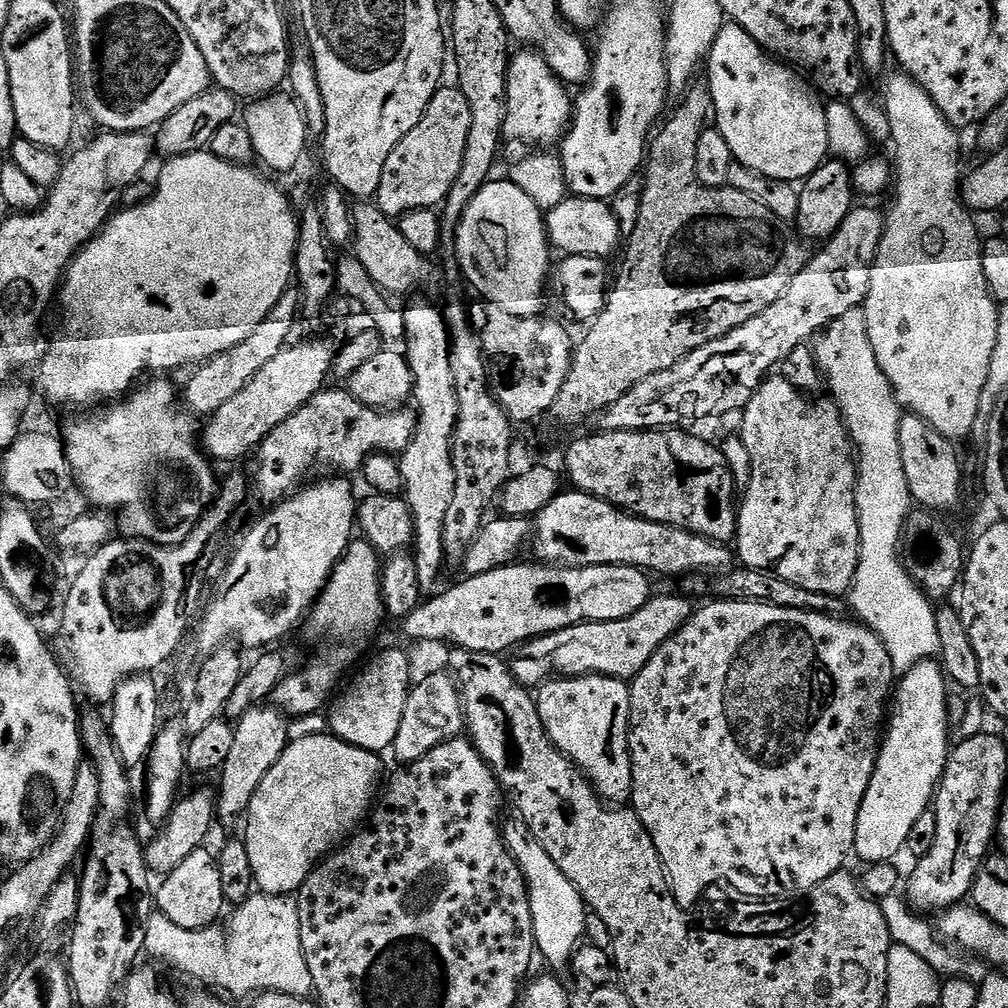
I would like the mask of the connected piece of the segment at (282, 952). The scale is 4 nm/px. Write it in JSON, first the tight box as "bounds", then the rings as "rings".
{"bounds":[144,894,314,998],"rings":[[[253,894],[233,912],[236,913],[223,932],[220,926],[183,929],[166,914],[153,910],[146,922],[144,952],[201,980],[204,983],[201,985],[209,989],[229,992],[224,993],[229,997],[252,998],[262,992],[311,997],[314,989],[310,966],[306,966],[306,954],[302,950],[299,903],[292,896]]]}

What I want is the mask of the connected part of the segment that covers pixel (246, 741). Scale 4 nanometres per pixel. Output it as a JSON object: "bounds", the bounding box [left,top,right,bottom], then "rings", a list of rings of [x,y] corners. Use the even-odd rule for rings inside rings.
{"bounds":[215,706,290,817],"rings":[[[253,706],[246,715],[235,721],[234,742],[230,755],[224,759],[224,767],[219,769],[220,792],[215,793],[215,811],[222,817],[243,817],[248,811],[250,802],[266,774],[282,758],[288,749],[290,735],[288,736],[289,717],[275,706]]]}

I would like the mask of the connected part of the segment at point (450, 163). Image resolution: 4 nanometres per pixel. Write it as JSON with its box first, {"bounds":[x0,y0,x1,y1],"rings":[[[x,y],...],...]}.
{"bounds":[374,90,470,218],"rings":[[[459,90],[444,91],[437,91],[422,114],[422,122],[394,146],[382,166],[374,204],[384,216],[401,218],[410,212],[442,205],[462,168],[466,134],[470,134],[470,106]]]}

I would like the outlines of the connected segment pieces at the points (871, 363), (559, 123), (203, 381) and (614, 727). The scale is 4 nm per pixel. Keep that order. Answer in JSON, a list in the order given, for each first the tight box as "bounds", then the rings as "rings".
[{"bounds":[815,308,940,674],"rings":[[[860,308],[850,310],[850,314],[842,314],[842,318],[828,325],[815,337],[815,344],[816,363],[820,365],[826,388],[833,392],[829,393],[840,406],[840,412],[844,415],[844,425],[848,427],[848,435],[852,437],[854,452],[858,457],[856,513],[860,527],[860,561],[856,581],[850,589],[850,608],[851,611],[853,608],[857,612],[855,615],[859,623],[865,624],[870,631],[875,632],[886,646],[893,673],[903,674],[918,666],[918,662],[939,657],[940,643],[936,621],[937,609],[928,593],[912,581],[898,555],[900,533],[908,521],[909,512],[914,508],[914,501],[906,482],[906,470],[902,470],[902,450],[898,450],[898,426],[902,409],[896,402],[896,395],[892,392],[886,374],[882,374],[882,366],[878,366],[878,358],[874,358],[874,346],[870,346],[866,318]]]},{"bounds":[503,50,574,145],"rings":[[[520,50],[515,56],[516,53],[509,59],[506,75],[503,139],[517,140],[520,144],[559,145],[570,127],[574,111],[570,96],[568,100],[569,89],[560,83],[535,51]]]},{"bounds":[182,290,298,418],"rings":[[[289,290],[266,314],[266,318],[258,322],[254,334],[250,334],[246,342],[218,354],[212,360],[205,360],[195,369],[196,373],[189,378],[184,392],[182,388],[183,403],[197,417],[207,418],[225,402],[230,402],[230,398],[234,398],[234,394],[238,394],[238,390],[242,390],[242,386],[246,386],[246,382],[250,382],[250,378],[254,378],[254,374],[258,374],[258,370],[262,370],[262,366],[266,366],[266,362],[270,362],[270,358],[274,358],[274,354],[278,354],[289,343],[288,335],[296,324],[296,312],[298,316],[298,296],[295,291]]]},{"bounds":[534,676,632,806],"rings":[[[609,676],[553,678],[539,685],[534,699],[542,726],[556,749],[583,772],[601,800],[612,806],[627,805],[632,798],[632,755],[628,749],[632,693],[629,685]]]}]

